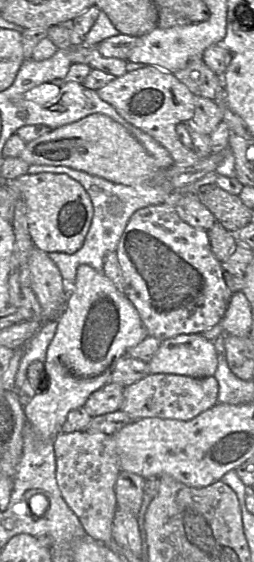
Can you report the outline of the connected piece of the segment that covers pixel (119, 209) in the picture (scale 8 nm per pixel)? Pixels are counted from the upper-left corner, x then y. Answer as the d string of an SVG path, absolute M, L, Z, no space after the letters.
M224 150L219 153L210 154L207 158L203 158L191 166L173 165L159 173L159 179L132 186L116 184L104 178L90 175L86 172L75 170L66 166L29 165L29 174L46 172L68 175L84 187L93 204L94 214L91 226L82 247L73 254L61 252L47 253L59 269L60 274L67 286L72 286L74 283L77 269L80 265L86 264L97 271L103 270L106 255L109 252L116 251L123 231L134 212L144 207L162 204L165 202L169 193L203 178L208 173L215 172L219 164L224 159L227 151L228 150Z

